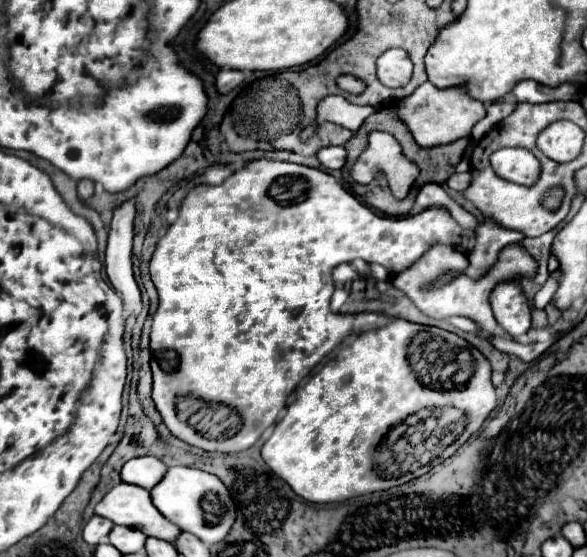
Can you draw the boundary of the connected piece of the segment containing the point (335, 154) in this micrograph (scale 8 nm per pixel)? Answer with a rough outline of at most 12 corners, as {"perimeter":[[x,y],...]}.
{"perimeter":[[323,147],[317,159],[325,169],[341,169],[347,151]]}

